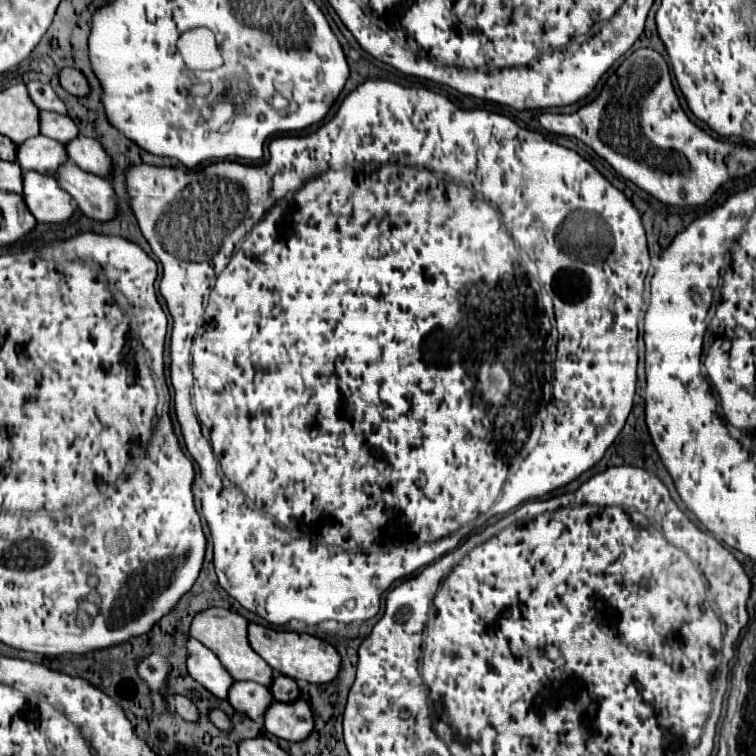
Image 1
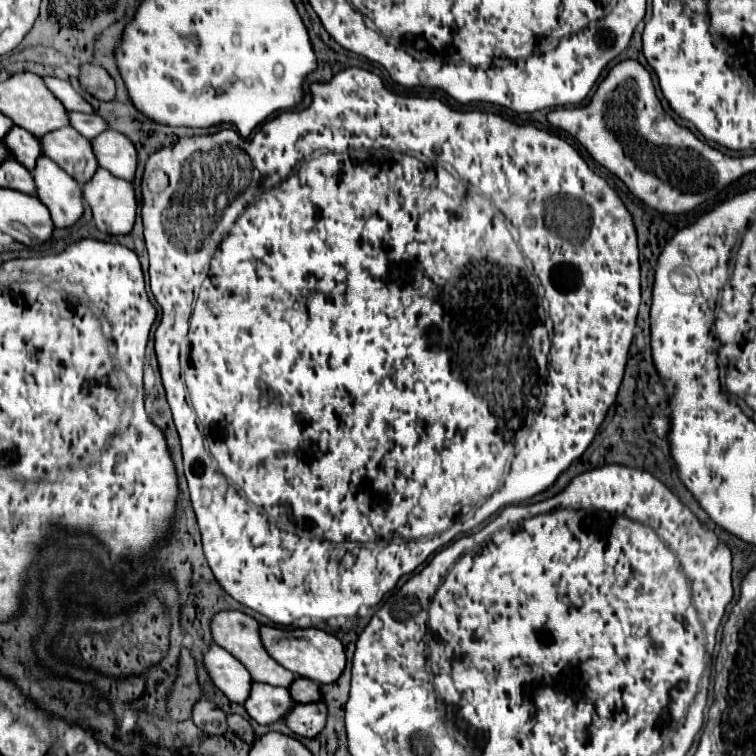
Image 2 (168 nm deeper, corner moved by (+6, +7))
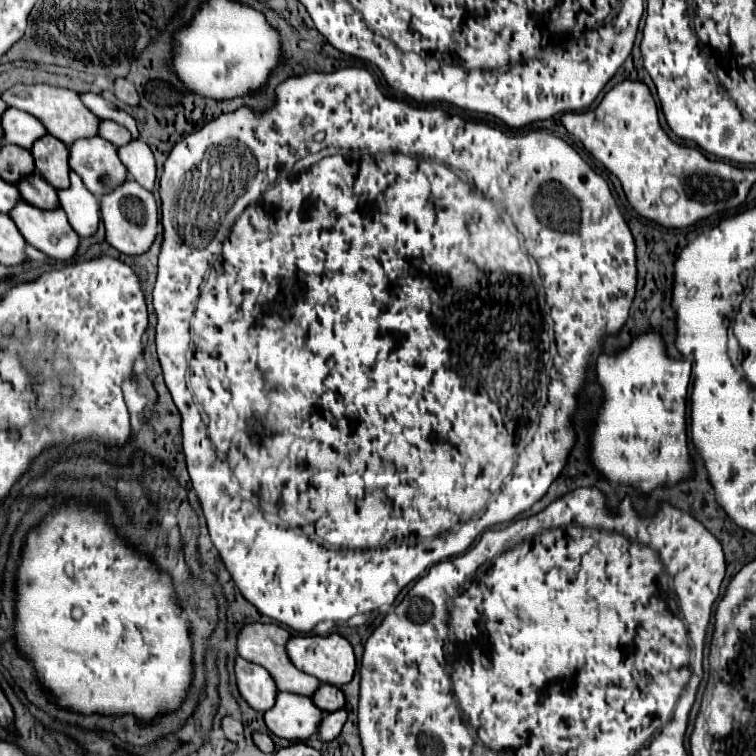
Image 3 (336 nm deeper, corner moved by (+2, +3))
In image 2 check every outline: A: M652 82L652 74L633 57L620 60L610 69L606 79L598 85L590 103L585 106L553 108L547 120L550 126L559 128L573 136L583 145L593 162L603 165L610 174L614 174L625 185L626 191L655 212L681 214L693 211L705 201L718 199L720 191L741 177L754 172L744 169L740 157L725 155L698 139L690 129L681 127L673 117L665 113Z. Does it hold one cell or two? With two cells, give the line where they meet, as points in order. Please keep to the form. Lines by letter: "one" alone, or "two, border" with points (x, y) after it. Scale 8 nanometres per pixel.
A: one

